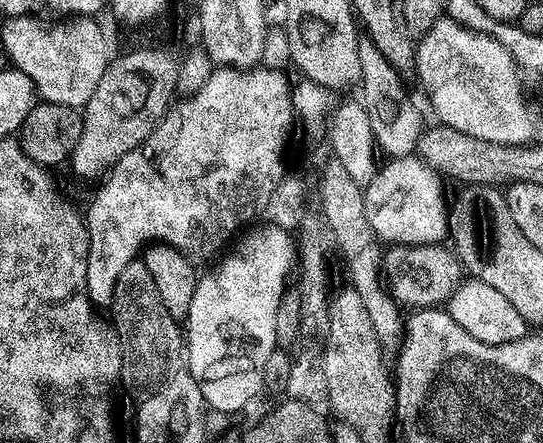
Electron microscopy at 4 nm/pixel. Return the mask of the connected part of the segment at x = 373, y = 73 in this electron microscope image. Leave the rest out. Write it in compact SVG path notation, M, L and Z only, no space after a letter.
M362 38L360 40L358 58L361 77L360 91L362 90L360 102L368 116L370 130L377 149L381 153L382 151L386 152L386 156L389 159L400 159L413 155L416 152L417 140L424 129L424 122L422 122L417 108L406 99L400 76L396 72L397 67L378 50L377 46L369 38Z

